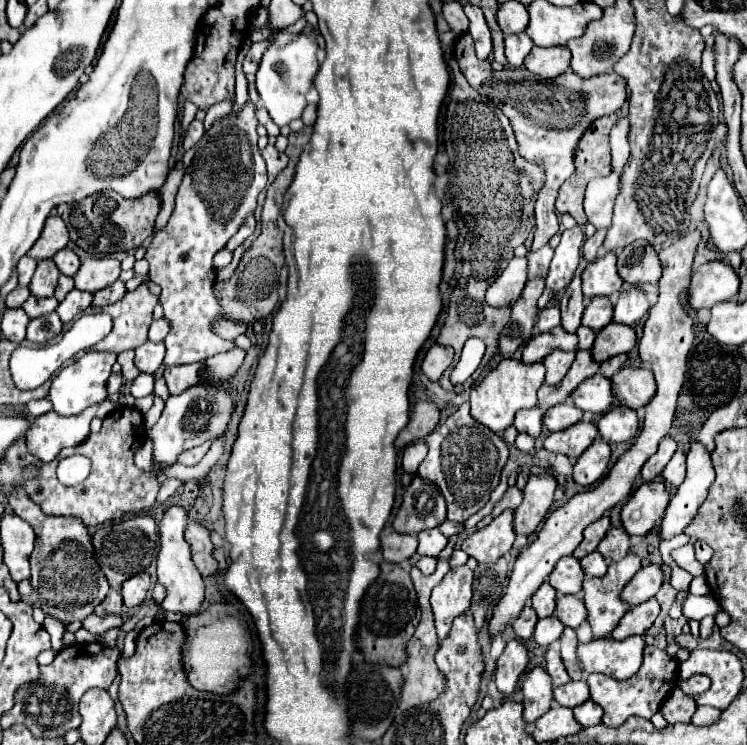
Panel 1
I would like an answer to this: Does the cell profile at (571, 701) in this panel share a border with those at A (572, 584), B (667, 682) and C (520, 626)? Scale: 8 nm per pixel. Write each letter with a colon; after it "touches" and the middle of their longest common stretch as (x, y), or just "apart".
A: apart
B: touches (588, 686)
C: apart

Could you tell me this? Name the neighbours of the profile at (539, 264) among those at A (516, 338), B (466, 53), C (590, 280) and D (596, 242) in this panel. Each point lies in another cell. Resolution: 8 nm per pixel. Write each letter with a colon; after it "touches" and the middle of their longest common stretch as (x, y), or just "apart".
A: touches (535, 277)
B: touches (539, 249)
C: apart
D: apart

